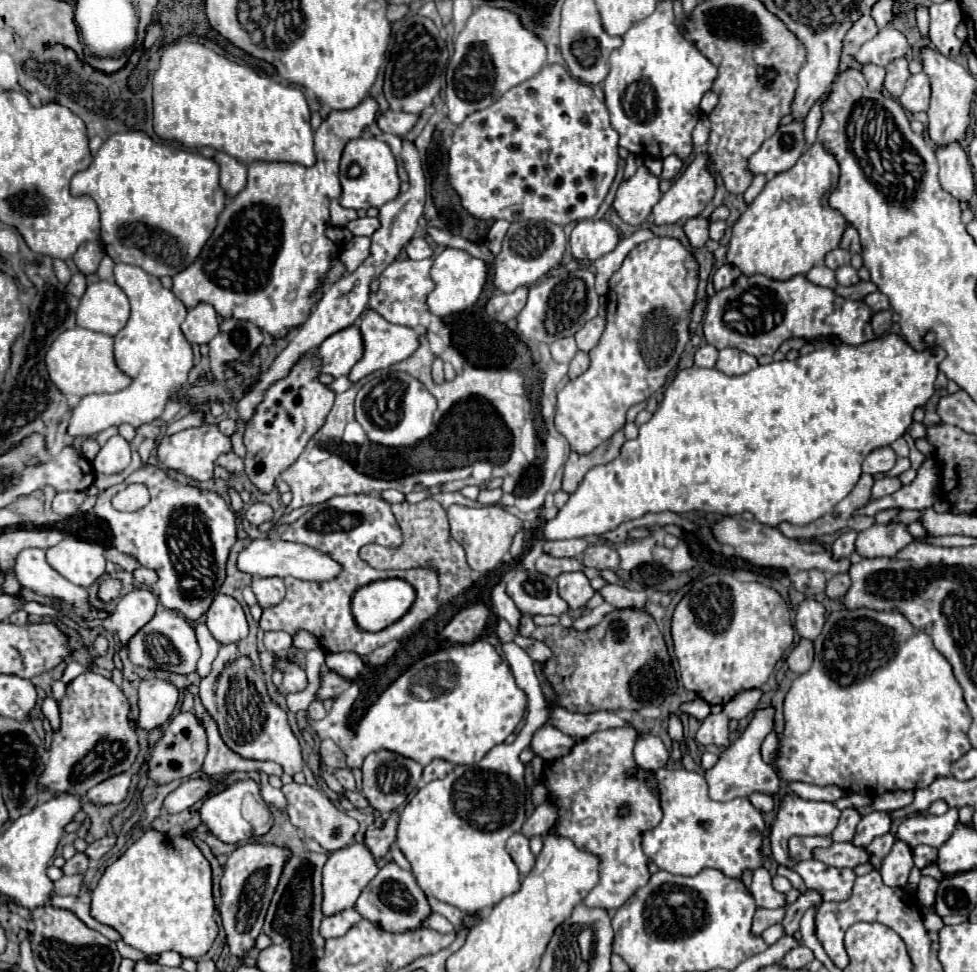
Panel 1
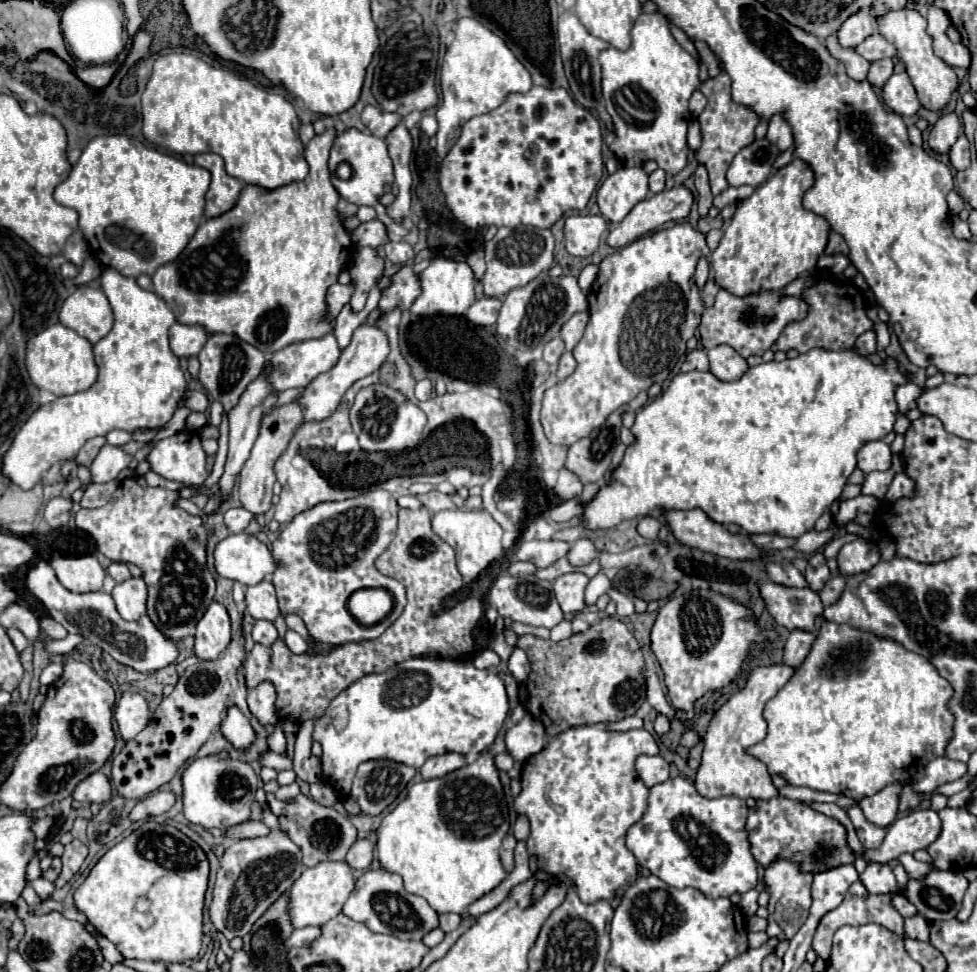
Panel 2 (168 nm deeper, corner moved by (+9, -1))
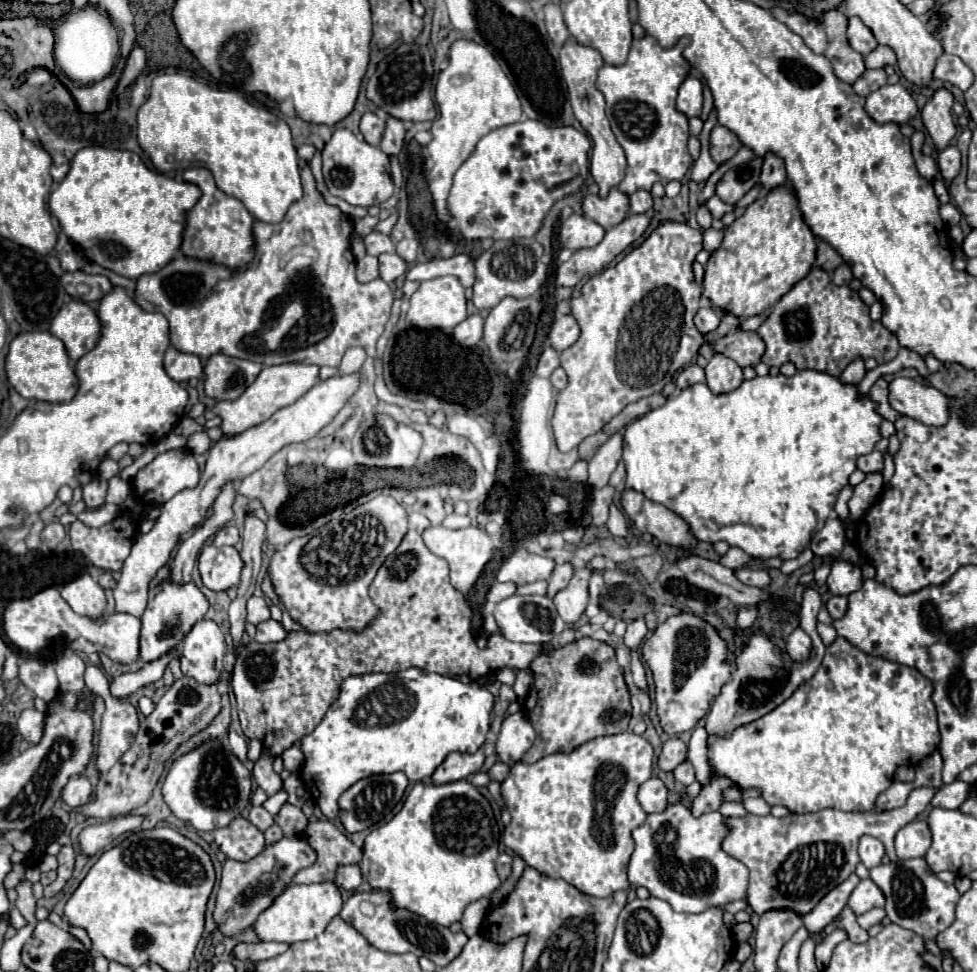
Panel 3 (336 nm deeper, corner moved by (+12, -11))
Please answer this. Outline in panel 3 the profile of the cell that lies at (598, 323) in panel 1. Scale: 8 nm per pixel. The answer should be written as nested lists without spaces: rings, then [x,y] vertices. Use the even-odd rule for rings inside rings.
[[[559,315],[555,317],[549,335],[547,335],[551,347],[555,351],[565,351],[567,347],[571,347],[577,339],[579,339],[579,325],[573,319],[573,315]]]

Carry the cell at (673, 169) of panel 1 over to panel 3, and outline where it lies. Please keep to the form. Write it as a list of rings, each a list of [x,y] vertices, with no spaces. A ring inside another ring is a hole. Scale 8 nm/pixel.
[[[637,191],[629,197],[629,211],[631,213],[647,213],[653,205],[653,197],[649,191]]]

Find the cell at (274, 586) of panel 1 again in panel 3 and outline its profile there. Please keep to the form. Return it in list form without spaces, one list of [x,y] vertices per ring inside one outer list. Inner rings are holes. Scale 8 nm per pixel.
[[[253,595],[249,601],[247,601],[247,621],[253,623],[253,625],[259,625],[263,621],[267,621],[271,615],[269,615],[269,605],[265,601],[265,597],[261,595]]]

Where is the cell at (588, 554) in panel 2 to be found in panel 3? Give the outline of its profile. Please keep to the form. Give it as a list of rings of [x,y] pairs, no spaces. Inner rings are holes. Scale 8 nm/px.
[[[569,563],[555,567],[555,571],[553,571],[551,579],[549,579],[547,597],[549,597],[549,599],[553,599],[553,597],[557,595],[557,591],[561,591],[561,589],[565,589],[565,587],[567,587],[567,583],[569,583],[569,579],[571,579],[571,577],[573,577],[573,567],[571,567]]]

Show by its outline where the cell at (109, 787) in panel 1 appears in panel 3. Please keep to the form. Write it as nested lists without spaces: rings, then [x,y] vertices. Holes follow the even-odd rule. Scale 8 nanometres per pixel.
[[[75,775],[73,779],[69,779],[69,783],[63,787],[61,791],[61,799],[69,805],[69,807],[79,807],[83,803],[87,803],[91,799],[91,783],[87,777],[83,775]]]

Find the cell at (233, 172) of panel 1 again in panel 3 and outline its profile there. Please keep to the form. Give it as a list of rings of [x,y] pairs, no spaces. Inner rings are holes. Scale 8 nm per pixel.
[[[205,167],[185,169],[183,179],[201,189],[201,199],[195,203],[193,209],[187,211],[187,221],[185,221],[179,253],[185,257],[201,259],[201,261],[213,261],[229,269],[241,269],[247,263],[251,263],[253,251],[255,251],[255,239],[253,239],[255,217],[243,207],[241,201],[217,189],[209,169]]]

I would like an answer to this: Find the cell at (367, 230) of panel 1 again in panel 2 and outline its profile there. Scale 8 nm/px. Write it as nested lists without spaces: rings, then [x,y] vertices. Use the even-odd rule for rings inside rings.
[[[380,219],[360,223],[360,227],[350,231],[350,237],[356,247],[380,247],[388,243],[388,233]]]

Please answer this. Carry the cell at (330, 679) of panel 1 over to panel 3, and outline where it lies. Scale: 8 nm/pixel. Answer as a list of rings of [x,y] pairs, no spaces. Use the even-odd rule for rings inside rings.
[[[409,529],[401,545],[393,555],[385,559],[381,569],[377,571],[373,583],[369,585],[369,595],[379,609],[379,615],[365,625],[363,631],[341,631],[333,629],[329,633],[311,633],[311,631],[289,631],[283,641],[277,643],[257,643],[249,641],[237,651],[235,667],[233,667],[233,691],[237,697],[239,721],[241,729],[249,739],[259,739],[263,743],[263,753],[255,761],[253,779],[257,785],[267,793],[275,795],[283,789],[281,777],[273,771],[275,755],[281,755],[285,749],[295,745],[301,737],[309,735],[317,723],[325,717],[325,711],[339,695],[339,685],[349,675],[363,675],[363,673],[397,673],[409,667],[419,667],[423,671],[439,673],[453,677],[461,683],[473,683],[489,673],[499,669],[525,669],[529,663],[541,653],[541,645],[529,643],[513,643],[507,641],[501,633],[491,635],[485,649],[479,649],[473,641],[471,633],[471,607],[465,601],[463,593],[457,591],[449,581],[449,565],[445,559],[433,555],[421,535],[415,529]]]

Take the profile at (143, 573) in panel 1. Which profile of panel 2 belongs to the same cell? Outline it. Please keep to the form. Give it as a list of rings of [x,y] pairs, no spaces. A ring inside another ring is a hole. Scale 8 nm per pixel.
[[[112,563],[106,571],[108,571],[108,575],[112,575],[112,577],[116,579],[116,583],[122,583],[122,581],[126,581],[128,577],[132,577],[130,569],[128,569],[124,563]]]

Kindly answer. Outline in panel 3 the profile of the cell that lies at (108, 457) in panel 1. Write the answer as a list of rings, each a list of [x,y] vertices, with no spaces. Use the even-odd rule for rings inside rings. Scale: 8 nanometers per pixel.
[[[95,477],[83,487],[83,501],[91,511],[97,511],[99,507],[103,507],[105,495],[107,495],[107,481],[101,477]]]

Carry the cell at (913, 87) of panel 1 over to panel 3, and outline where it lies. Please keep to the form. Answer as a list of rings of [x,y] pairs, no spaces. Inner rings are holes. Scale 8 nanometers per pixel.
[[[883,85],[867,97],[865,111],[877,123],[909,123],[909,119],[917,113],[917,105],[907,89],[897,85]]]

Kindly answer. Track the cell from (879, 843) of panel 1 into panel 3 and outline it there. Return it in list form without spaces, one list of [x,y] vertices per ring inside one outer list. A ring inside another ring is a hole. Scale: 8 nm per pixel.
[[[869,835],[861,837],[861,841],[859,841],[859,857],[861,857],[861,863],[867,869],[879,865],[883,855],[885,855],[885,847],[883,847],[883,843],[879,839],[869,837]]]

